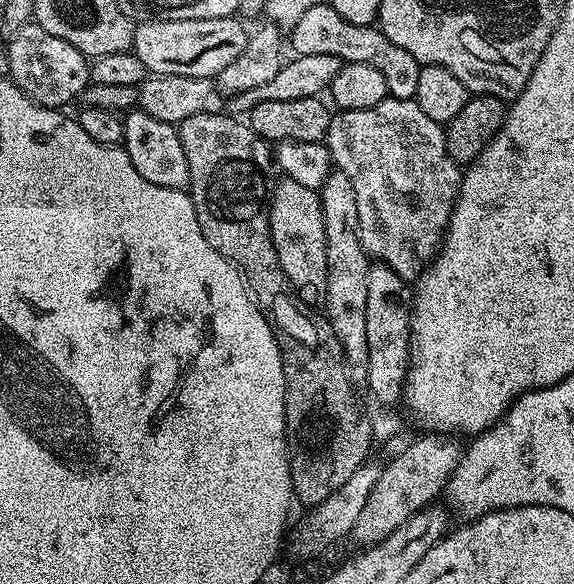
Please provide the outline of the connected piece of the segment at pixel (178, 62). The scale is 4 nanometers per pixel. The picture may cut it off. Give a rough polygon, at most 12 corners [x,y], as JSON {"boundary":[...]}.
{"boundary":[[233,16],[142,20],[146,73],[216,78],[243,54]]}

